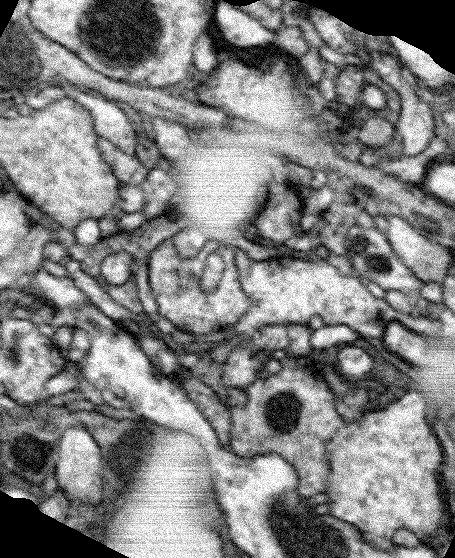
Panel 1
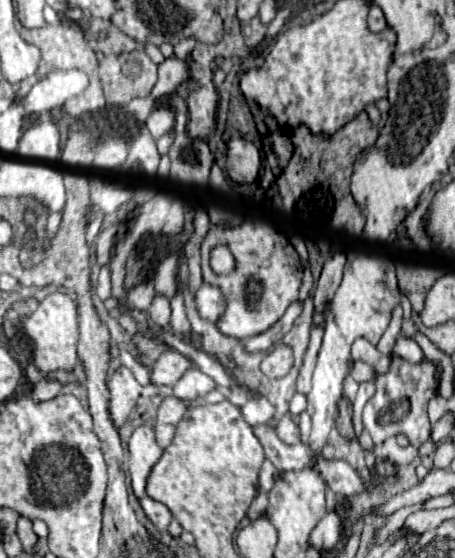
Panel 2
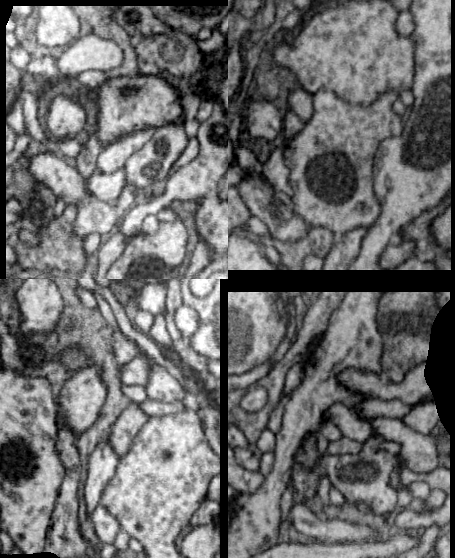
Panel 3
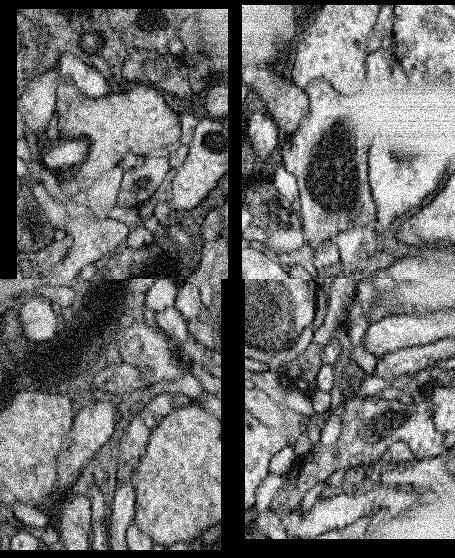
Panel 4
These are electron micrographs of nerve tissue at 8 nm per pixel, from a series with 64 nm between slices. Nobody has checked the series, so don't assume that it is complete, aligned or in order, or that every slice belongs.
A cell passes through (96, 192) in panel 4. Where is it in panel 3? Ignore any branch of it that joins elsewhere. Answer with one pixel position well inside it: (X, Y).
(113, 158)

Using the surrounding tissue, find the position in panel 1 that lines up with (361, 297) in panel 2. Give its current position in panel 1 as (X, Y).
(122, 370)

